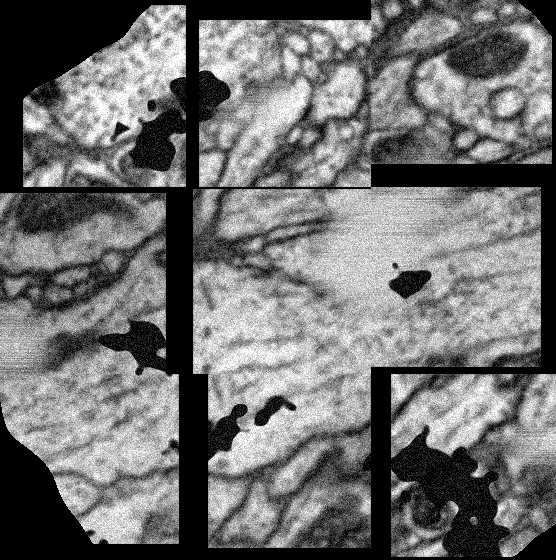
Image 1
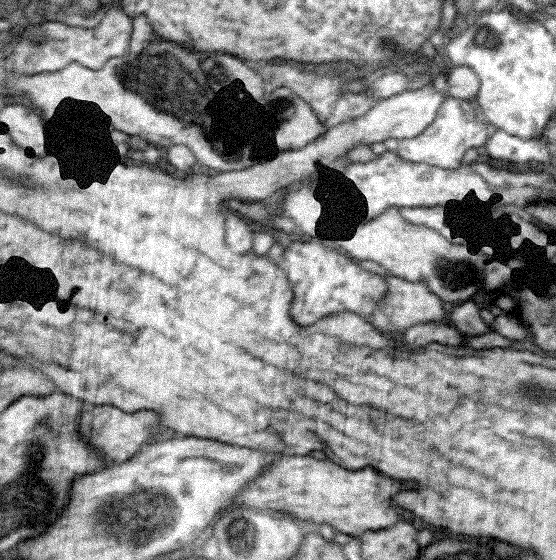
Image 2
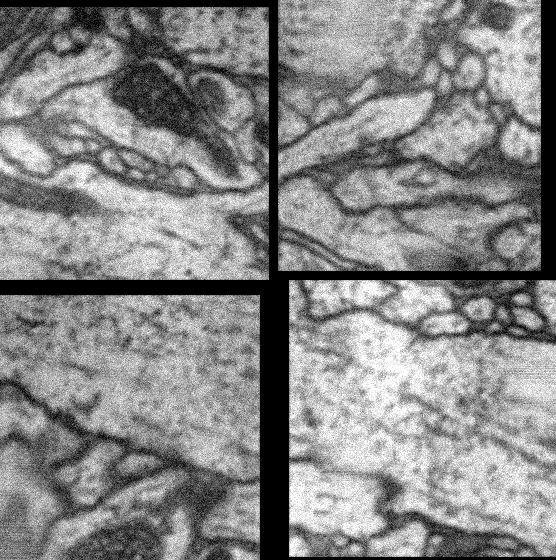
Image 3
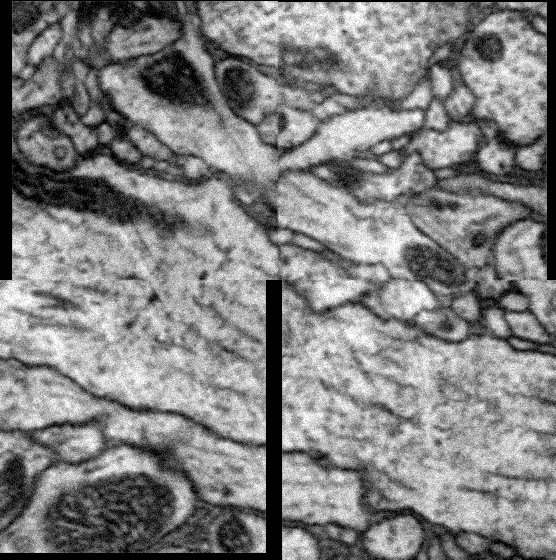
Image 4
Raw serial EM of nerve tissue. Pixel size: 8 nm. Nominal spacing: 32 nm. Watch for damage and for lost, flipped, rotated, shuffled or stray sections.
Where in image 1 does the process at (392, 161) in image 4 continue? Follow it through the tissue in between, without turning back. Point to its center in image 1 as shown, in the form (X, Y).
(313, 135)

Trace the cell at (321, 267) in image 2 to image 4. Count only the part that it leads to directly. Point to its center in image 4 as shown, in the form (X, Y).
(326, 282)

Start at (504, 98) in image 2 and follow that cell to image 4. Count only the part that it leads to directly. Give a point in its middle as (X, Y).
(515, 77)

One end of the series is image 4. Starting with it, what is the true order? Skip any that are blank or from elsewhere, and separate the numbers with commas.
4, 1, 3, 2

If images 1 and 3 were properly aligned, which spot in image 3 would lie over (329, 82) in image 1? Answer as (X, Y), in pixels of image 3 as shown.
(454, 120)

